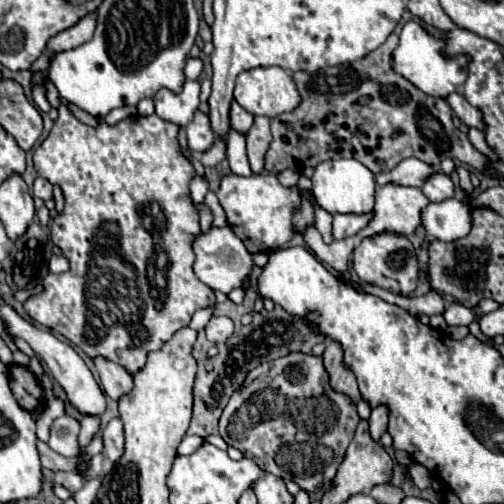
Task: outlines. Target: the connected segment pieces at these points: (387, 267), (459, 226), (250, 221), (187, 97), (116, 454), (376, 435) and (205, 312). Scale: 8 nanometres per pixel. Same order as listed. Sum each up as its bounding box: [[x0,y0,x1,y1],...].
[[353,233,419,295],[421,199,473,241],[217,175,299,253],[153,81,199,127],[103,419,123,463],[369,407,387,441],[189,307,213,331]]

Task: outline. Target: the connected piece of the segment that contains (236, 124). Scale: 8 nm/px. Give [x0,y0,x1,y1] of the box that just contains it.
[231,101,253,135]

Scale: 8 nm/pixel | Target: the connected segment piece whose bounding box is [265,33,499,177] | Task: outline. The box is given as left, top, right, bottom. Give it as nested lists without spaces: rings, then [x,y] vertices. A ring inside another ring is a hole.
[[[391,33],[381,47],[355,63],[317,73],[295,71],[293,81],[301,103],[293,111],[271,119],[273,141],[265,155],[265,171],[301,171],[303,167],[315,167],[327,159],[353,157],[377,175],[387,173],[409,157],[417,157],[435,169],[445,157],[451,157],[483,175],[499,177],[497,171],[489,167],[489,159],[471,145],[467,133],[453,127],[449,103],[441,97],[421,93],[411,81],[393,71],[391,53],[397,43],[397,33]]]

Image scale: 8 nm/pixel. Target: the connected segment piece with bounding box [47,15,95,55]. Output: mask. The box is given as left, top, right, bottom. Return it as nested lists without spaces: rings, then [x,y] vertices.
[[[93,15],[83,17],[75,27],[57,33],[57,37],[49,41],[47,51],[51,55],[57,55],[57,53],[63,53],[65,49],[75,49],[77,45],[83,45],[85,41],[89,41],[93,37],[93,31],[95,31],[95,17]]]

